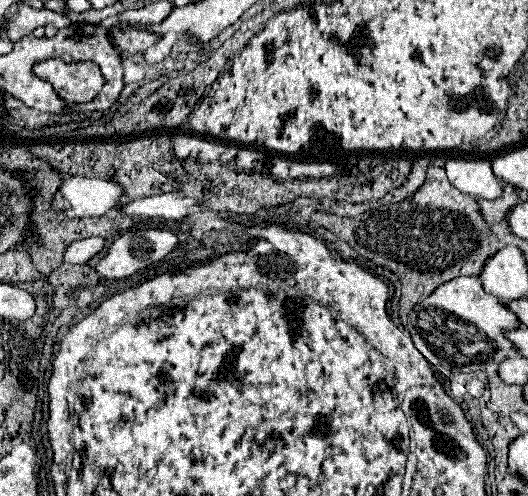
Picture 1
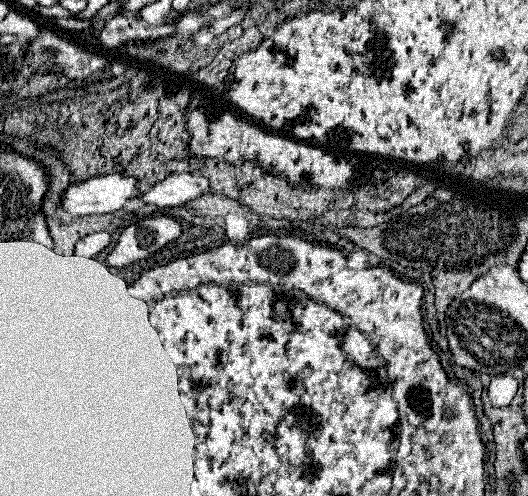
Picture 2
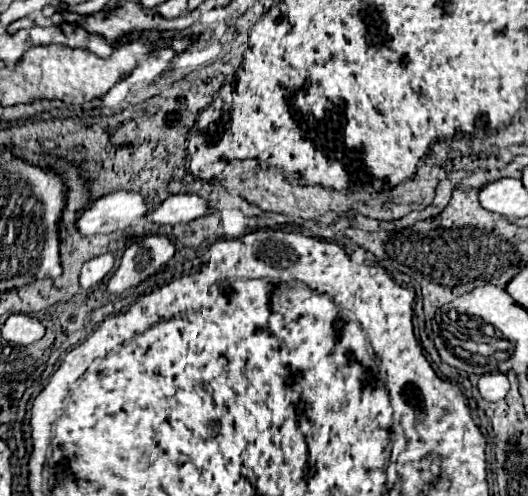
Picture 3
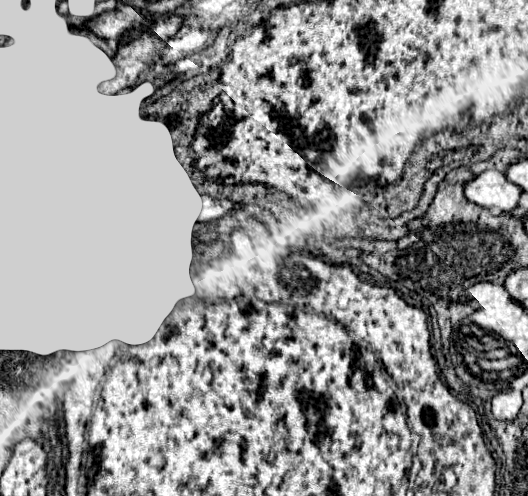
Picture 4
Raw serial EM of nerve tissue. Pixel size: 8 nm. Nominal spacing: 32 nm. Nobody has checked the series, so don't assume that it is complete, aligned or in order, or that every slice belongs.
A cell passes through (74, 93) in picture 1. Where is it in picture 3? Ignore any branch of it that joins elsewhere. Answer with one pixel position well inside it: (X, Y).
(71, 76)

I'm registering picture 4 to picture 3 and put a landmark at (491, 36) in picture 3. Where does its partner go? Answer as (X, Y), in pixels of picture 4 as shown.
(481, 37)

